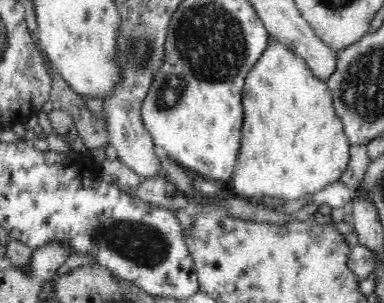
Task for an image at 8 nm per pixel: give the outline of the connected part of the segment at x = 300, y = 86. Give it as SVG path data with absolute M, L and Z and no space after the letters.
M268 35L266 49L245 77L242 93L241 146L232 177L233 195L253 202L264 197L288 200L309 198L339 181L350 160L348 141L333 106L330 88L317 78L300 54Z

